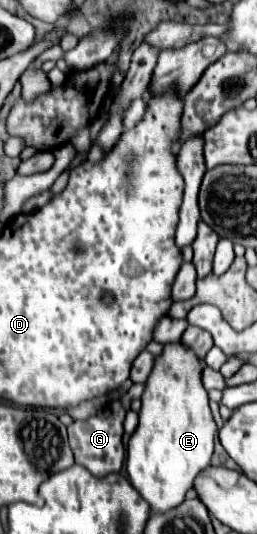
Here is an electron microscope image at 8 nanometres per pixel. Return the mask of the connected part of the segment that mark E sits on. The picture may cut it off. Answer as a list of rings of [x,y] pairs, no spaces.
[[[180,342],[166,344],[162,356],[156,358],[156,366],[146,380],[146,390],[142,394],[142,410],[140,410],[140,424],[128,442],[128,458],[126,458],[126,472],[130,484],[140,492],[140,496],[150,504],[150,514],[164,514],[168,510],[178,508],[186,500],[186,492],[194,486],[196,476],[210,466],[212,450],[214,450],[214,436],[216,424],[208,406],[208,394],[200,382],[202,364],[198,356],[192,356],[188,348]]]

